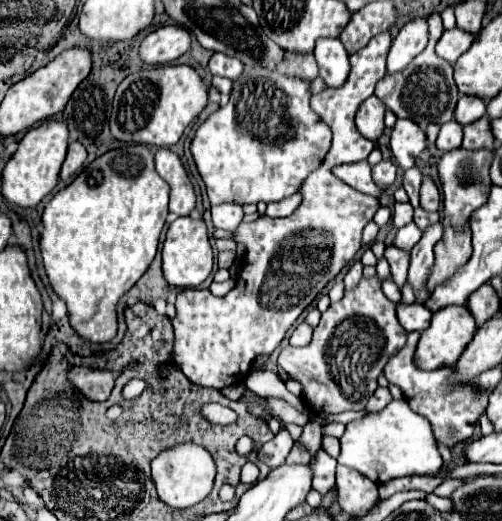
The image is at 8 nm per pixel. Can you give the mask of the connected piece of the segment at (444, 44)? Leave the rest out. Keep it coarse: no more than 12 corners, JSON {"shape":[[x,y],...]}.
{"shape":[[460,28],[446,30],[436,54],[456,64],[476,36]]}

